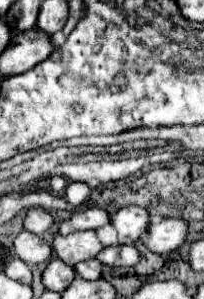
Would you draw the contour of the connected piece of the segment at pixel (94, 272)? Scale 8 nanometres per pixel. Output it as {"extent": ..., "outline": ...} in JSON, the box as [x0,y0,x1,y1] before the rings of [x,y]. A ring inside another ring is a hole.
{"extent":[73,259,101,279],"outline":[[[89,259],[89,261],[81,261],[77,265],[73,265],[75,273],[81,277],[81,279],[99,279],[101,277],[101,263],[95,261],[95,259]]]}

